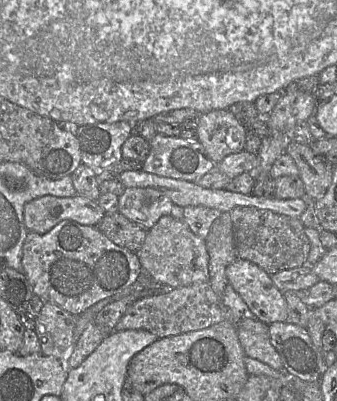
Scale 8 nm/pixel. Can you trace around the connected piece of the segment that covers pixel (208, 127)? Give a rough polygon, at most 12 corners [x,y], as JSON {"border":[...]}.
{"border":[[228,109],[197,119],[197,139],[217,165],[245,150],[247,129]]}

